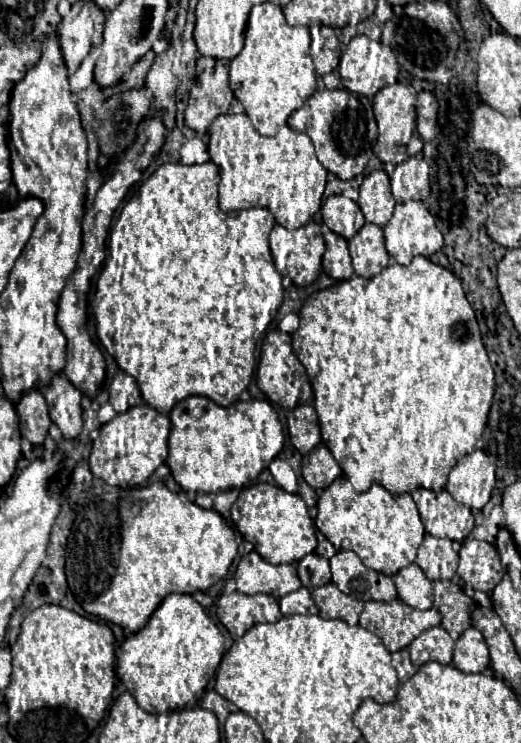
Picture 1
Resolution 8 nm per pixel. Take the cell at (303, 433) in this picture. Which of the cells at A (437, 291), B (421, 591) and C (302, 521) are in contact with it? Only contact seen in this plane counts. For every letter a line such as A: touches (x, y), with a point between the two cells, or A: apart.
A: touches (318, 420)
B: apart
C: apart

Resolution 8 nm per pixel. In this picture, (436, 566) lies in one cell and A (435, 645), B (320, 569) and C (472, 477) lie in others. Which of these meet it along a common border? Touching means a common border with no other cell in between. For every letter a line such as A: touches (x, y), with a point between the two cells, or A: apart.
A: apart
B: apart
C: apart

